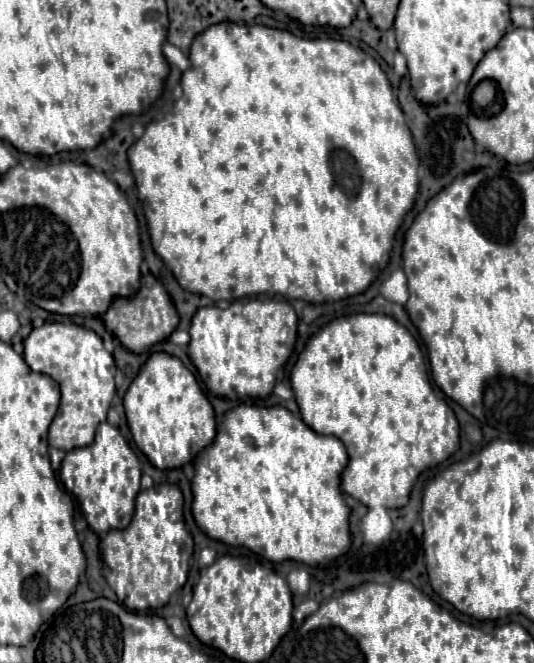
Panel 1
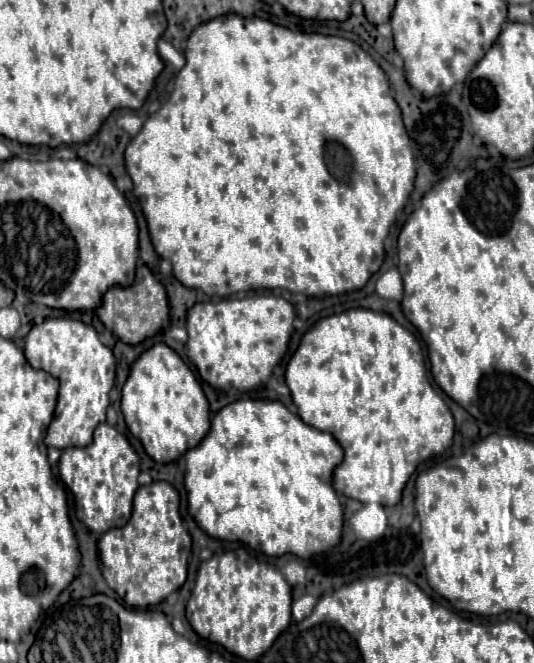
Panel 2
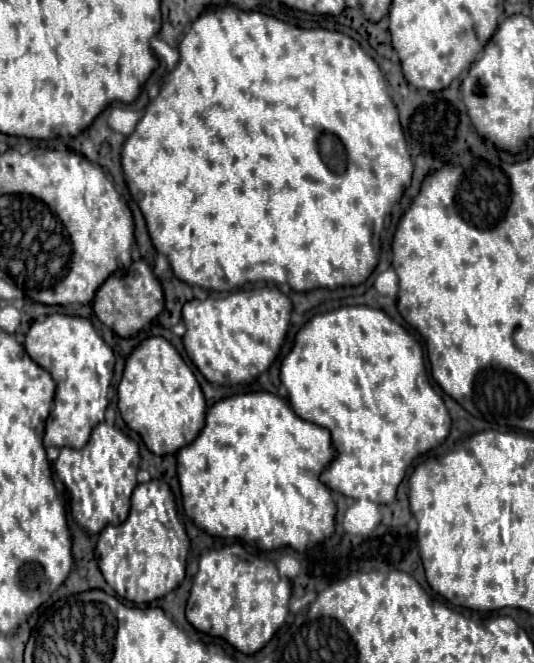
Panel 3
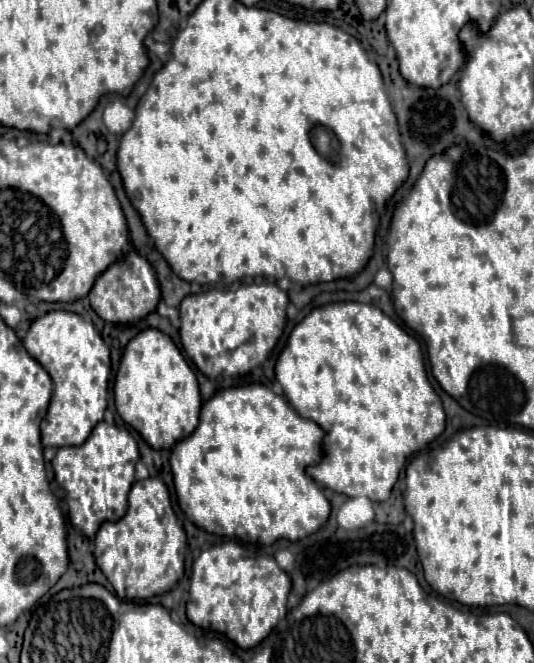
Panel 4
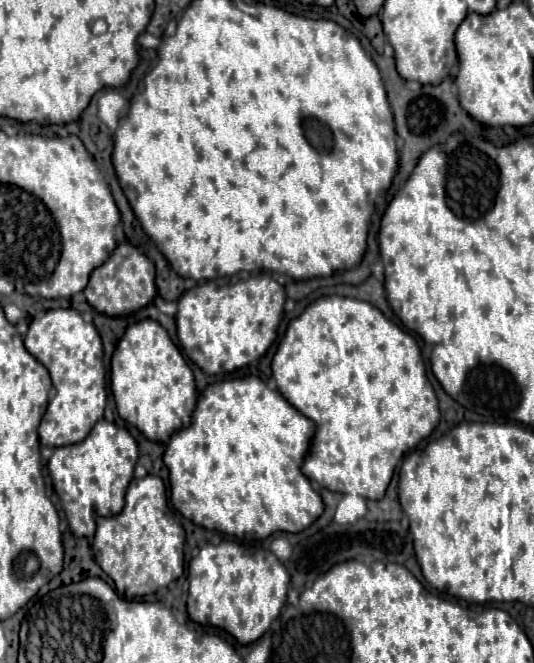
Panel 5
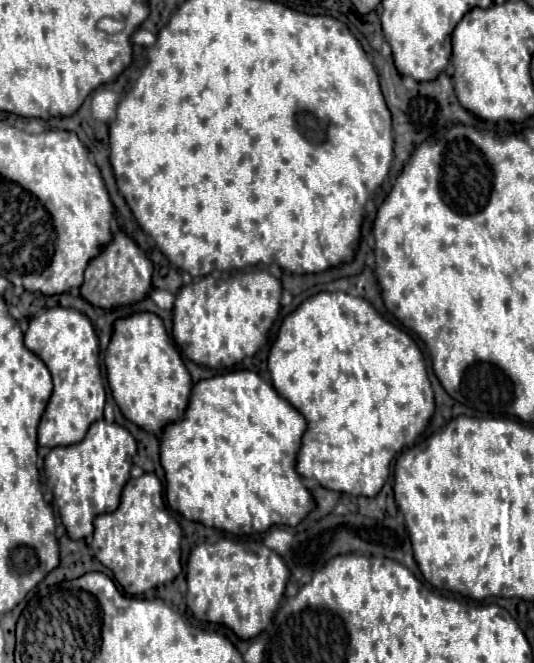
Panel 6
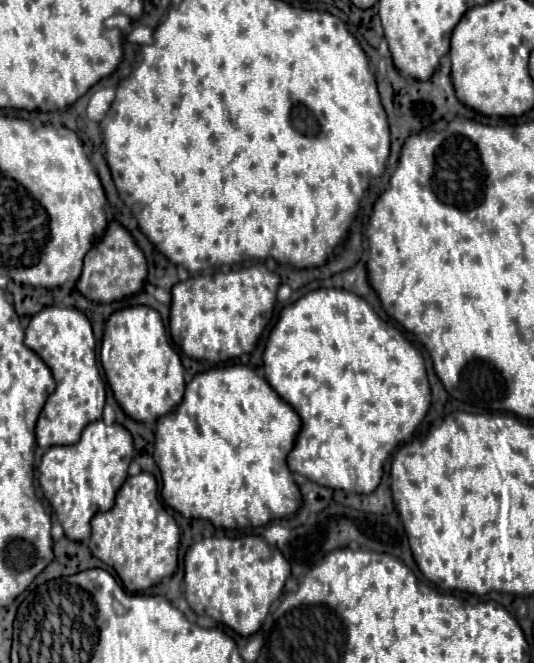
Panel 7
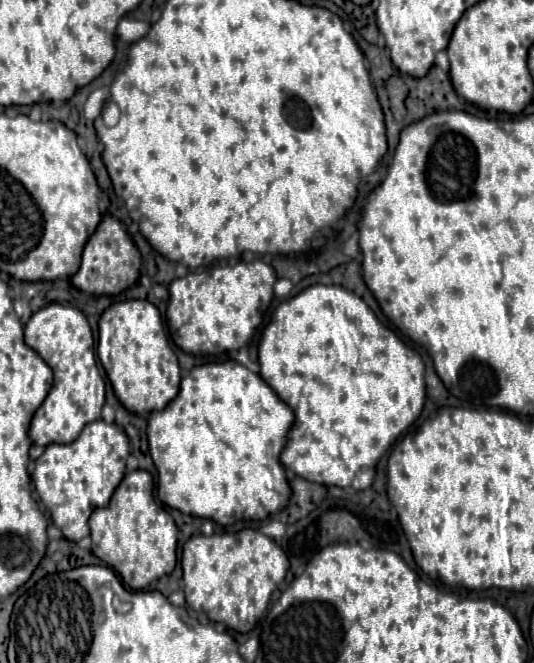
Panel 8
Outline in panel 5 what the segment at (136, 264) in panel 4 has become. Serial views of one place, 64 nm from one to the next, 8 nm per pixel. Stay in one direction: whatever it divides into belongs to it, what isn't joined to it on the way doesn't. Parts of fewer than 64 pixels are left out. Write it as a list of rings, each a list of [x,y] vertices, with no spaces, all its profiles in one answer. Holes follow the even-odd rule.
[[[120,242],[110,254],[110,258],[102,266],[90,272],[84,296],[90,306],[94,306],[98,312],[104,312],[108,316],[124,316],[128,312],[134,312],[156,298],[154,264],[146,254],[142,254],[130,242]]]

